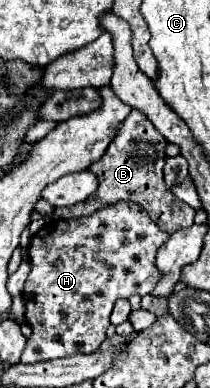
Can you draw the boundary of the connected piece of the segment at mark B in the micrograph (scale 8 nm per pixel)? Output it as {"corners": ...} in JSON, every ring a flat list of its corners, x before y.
{"corners":[[132,111,126,117,124,125,120,127,118,135,112,139,112,143,106,149,106,153,102,155,102,159,90,165,90,171,98,177,98,183,100,183,96,193,74,207,54,209,54,217,64,217,64,219,86,217,86,215,98,211,100,205,108,205,114,201,134,201,166,233,174,233,178,229,190,227,194,223,194,209,190,205,186,205,184,201,178,201,164,185,162,167,166,161,166,153,164,153,166,145,168,145,166,139,148,121,148,117,144,113]]}

